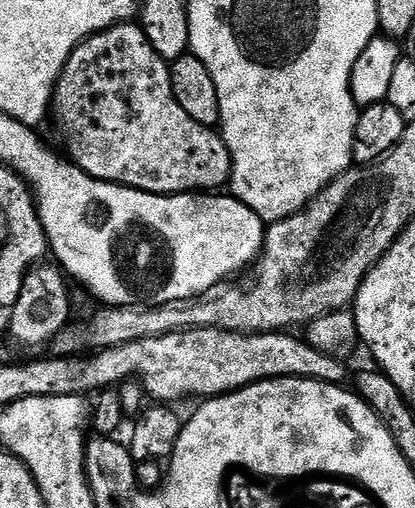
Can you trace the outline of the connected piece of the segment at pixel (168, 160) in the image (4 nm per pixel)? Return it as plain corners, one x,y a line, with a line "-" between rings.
138,23
113,24
76,46
55,83
53,120
54,116
67,143
66,155
71,163
95,180
124,184
126,188
158,196
178,196
180,192
211,194
230,181
231,155
222,135
215,128
193,122
193,118
181,110
181,102
177,102
173,94
168,61
153,50

